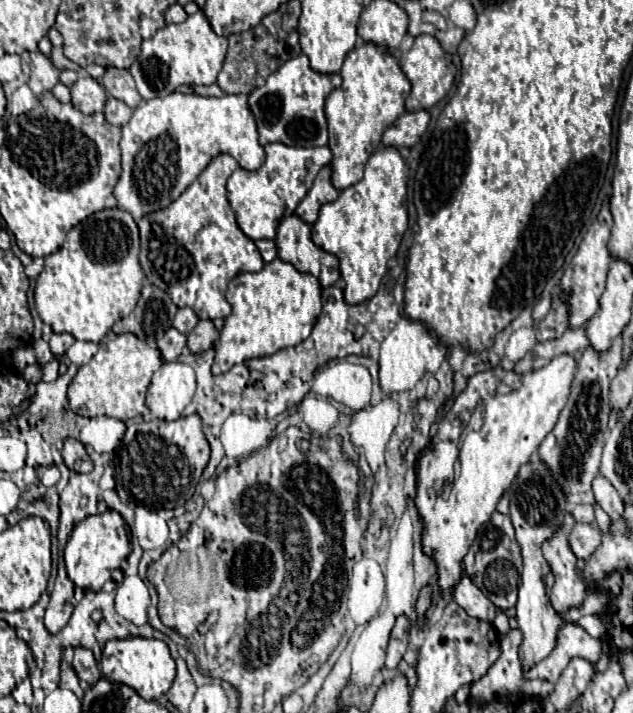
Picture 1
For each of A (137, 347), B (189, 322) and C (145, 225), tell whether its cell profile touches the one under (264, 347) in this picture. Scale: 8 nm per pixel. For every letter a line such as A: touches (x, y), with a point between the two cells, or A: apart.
A: apart
B: apart
C: touches (230, 282)

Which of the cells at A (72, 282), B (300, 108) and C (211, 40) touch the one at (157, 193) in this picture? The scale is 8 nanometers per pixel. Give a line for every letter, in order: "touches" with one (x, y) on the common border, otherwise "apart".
A: touches (127, 211)
B: touches (255, 122)
C: touches (161, 96)

